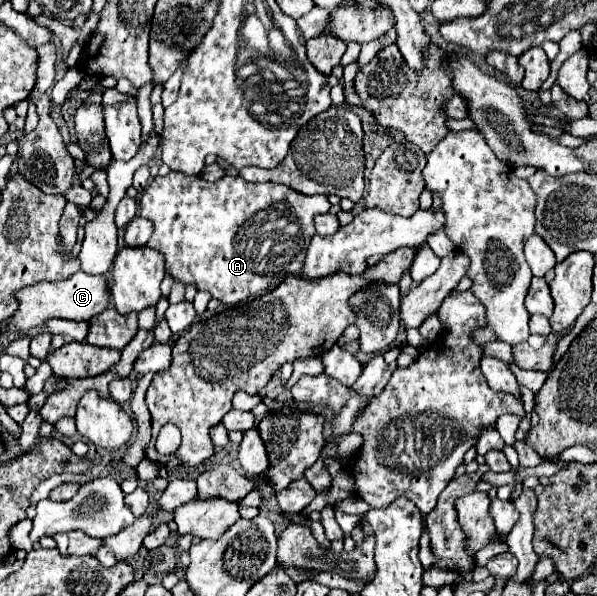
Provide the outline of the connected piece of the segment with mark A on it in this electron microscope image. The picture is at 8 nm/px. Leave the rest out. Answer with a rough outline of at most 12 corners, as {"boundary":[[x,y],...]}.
{"boundary":[[170,172],[146,246],[222,304],[302,272],[326,196]]}

